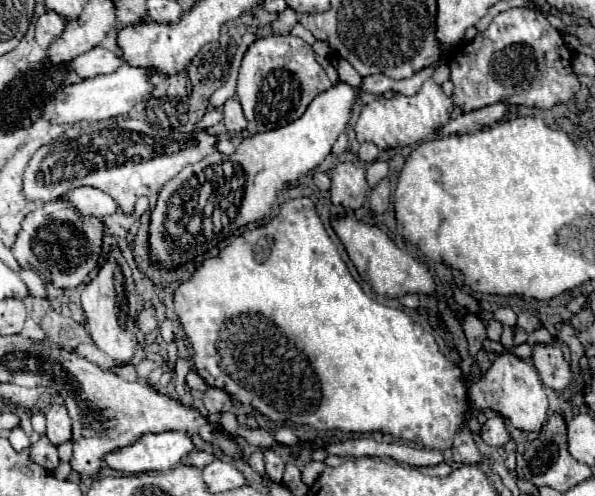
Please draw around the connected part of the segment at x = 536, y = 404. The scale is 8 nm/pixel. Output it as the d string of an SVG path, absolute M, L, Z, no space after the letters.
M509 354L499 355L493 365L489 367L489 371L471 385L469 389L469 401L475 409L493 409L497 413L501 413L503 417L507 417L511 421L511 425L519 431L535 431L539 433L543 423L547 421L547 395L543 391L543 383L539 379L539 373L535 371L533 365L525 363L523 359L519 359L517 355Z

